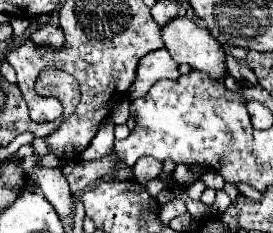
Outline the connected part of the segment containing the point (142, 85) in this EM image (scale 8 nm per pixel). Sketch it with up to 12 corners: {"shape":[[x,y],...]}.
{"shape":[[169,51],[145,55],[129,99],[145,95],[159,79],[179,79]]}

